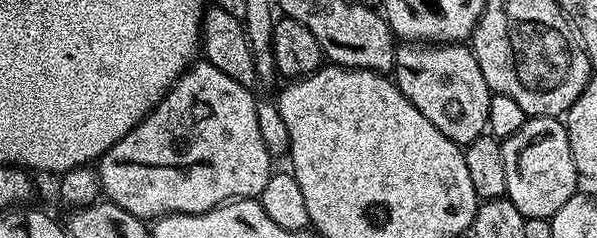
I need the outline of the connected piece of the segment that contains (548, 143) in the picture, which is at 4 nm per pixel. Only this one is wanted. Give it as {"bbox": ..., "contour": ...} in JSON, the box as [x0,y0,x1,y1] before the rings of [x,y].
{"bbox":[501,117,579,219],"contour":[[[531,117],[523,127],[501,141],[503,171],[507,171],[505,197],[526,218],[551,219],[573,193],[578,192],[579,174],[571,155],[571,143],[564,120],[555,117]]]}

